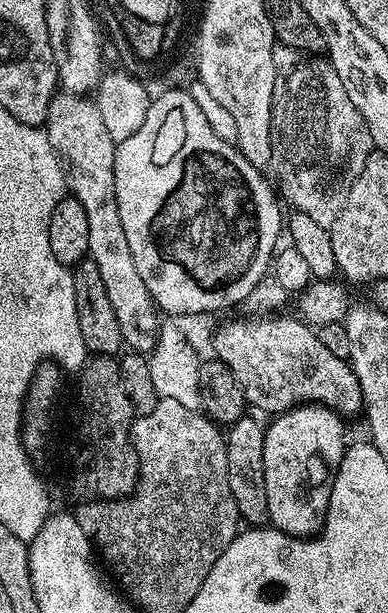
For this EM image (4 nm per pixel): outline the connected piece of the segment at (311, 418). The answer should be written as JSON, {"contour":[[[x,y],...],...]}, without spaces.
{"contour":[[[303,404],[277,415],[271,422],[274,423],[266,426],[264,436],[264,488],[268,492],[269,525],[293,538],[312,538],[326,522],[334,474],[348,445],[347,439],[342,439],[346,434],[343,419],[327,406]]]}

